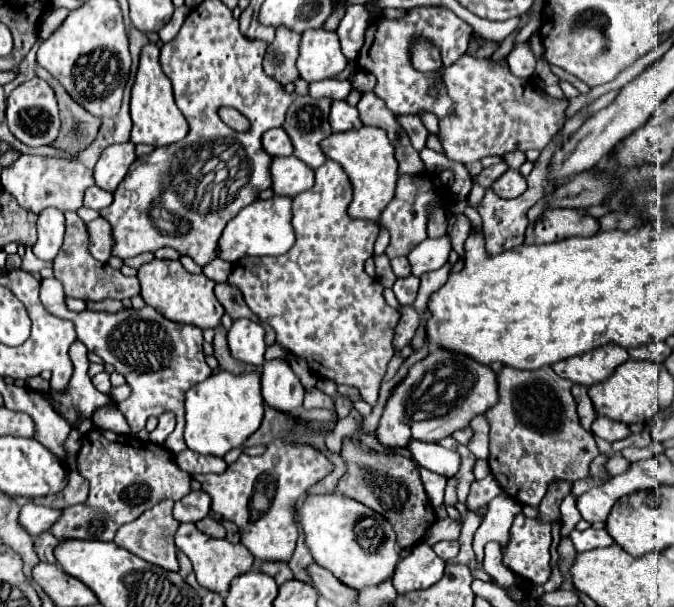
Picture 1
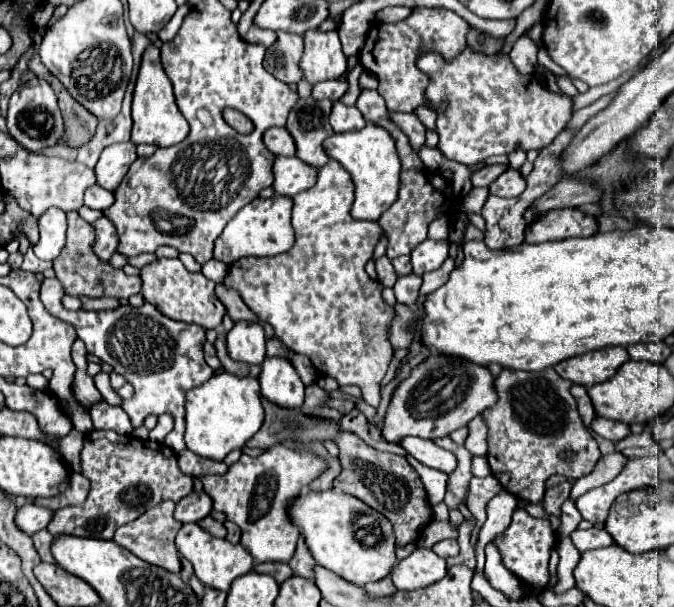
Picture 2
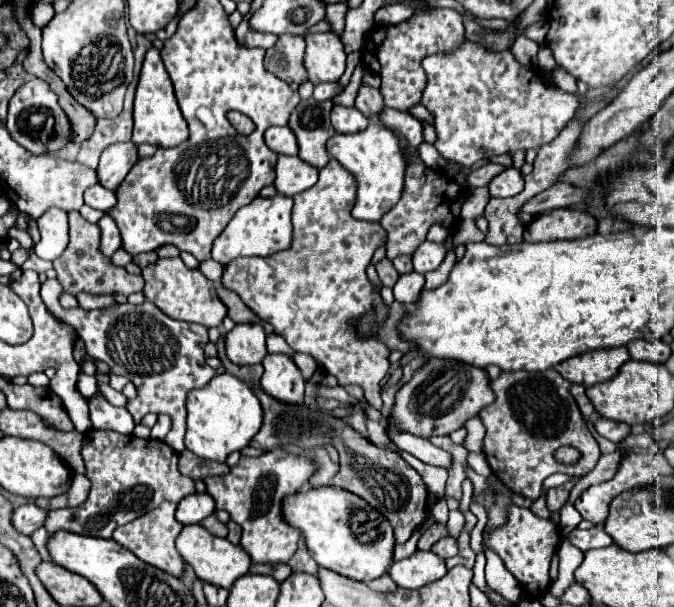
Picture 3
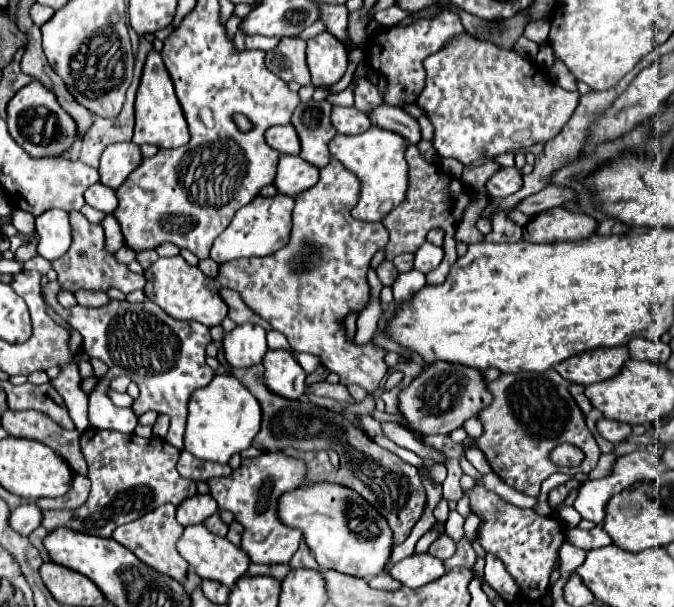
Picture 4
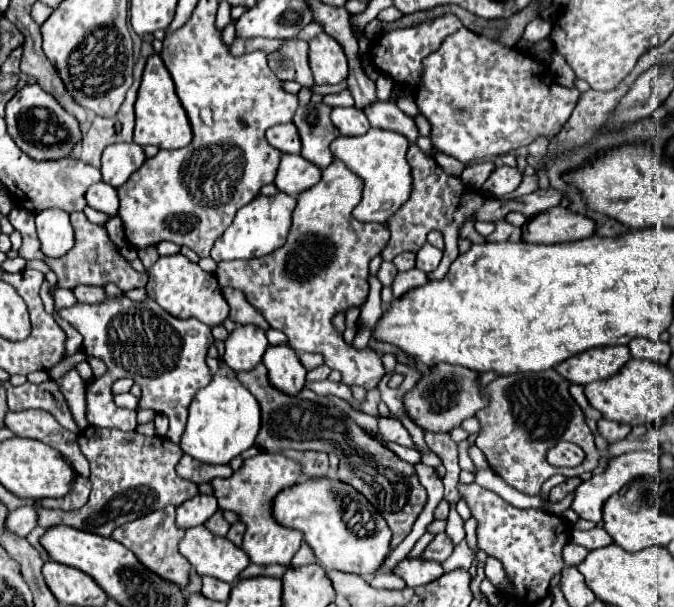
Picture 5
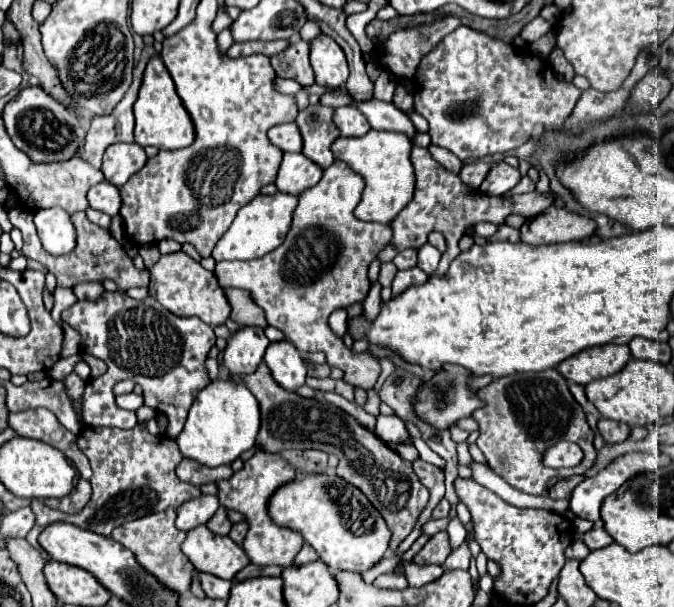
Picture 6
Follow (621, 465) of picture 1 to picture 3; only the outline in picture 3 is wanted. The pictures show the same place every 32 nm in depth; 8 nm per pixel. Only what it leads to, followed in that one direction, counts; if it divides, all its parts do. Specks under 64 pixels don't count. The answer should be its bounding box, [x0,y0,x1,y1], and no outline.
[568,452,622,504]

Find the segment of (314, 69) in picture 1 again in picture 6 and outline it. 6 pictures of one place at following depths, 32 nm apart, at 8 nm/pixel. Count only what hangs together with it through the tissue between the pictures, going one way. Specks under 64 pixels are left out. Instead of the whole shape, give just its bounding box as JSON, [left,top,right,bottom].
[310,34,348,88]

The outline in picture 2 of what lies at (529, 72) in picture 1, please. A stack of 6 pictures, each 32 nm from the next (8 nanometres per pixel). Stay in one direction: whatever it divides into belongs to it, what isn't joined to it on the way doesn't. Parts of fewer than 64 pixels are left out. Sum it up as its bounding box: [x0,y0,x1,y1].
[510,36,538,74]

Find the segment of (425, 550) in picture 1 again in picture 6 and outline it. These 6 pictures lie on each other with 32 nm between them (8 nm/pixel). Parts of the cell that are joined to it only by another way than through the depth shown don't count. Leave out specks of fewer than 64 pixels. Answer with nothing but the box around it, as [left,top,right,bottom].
[404,562,442,588]

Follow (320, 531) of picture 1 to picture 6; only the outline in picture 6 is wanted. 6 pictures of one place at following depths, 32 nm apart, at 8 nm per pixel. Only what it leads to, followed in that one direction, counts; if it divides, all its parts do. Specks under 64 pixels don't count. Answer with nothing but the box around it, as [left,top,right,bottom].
[268,472,390,572]

